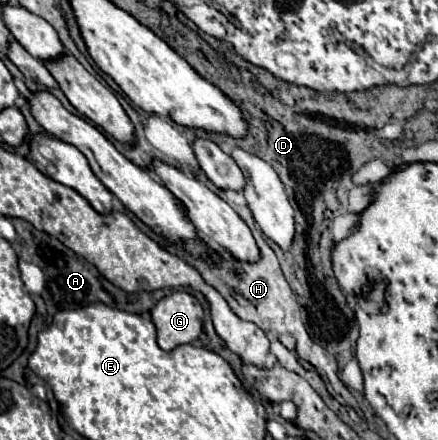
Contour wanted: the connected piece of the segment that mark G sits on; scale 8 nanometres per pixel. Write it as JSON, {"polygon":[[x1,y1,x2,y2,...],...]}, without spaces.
{"polygon":[[177,291,177,293,171,293,171,295,163,297,151,309,151,321,153,321,155,329,157,329,157,345,163,351,171,351,177,345,193,343,197,339,197,335,203,329,203,307,193,295,189,295,185,291]]}

